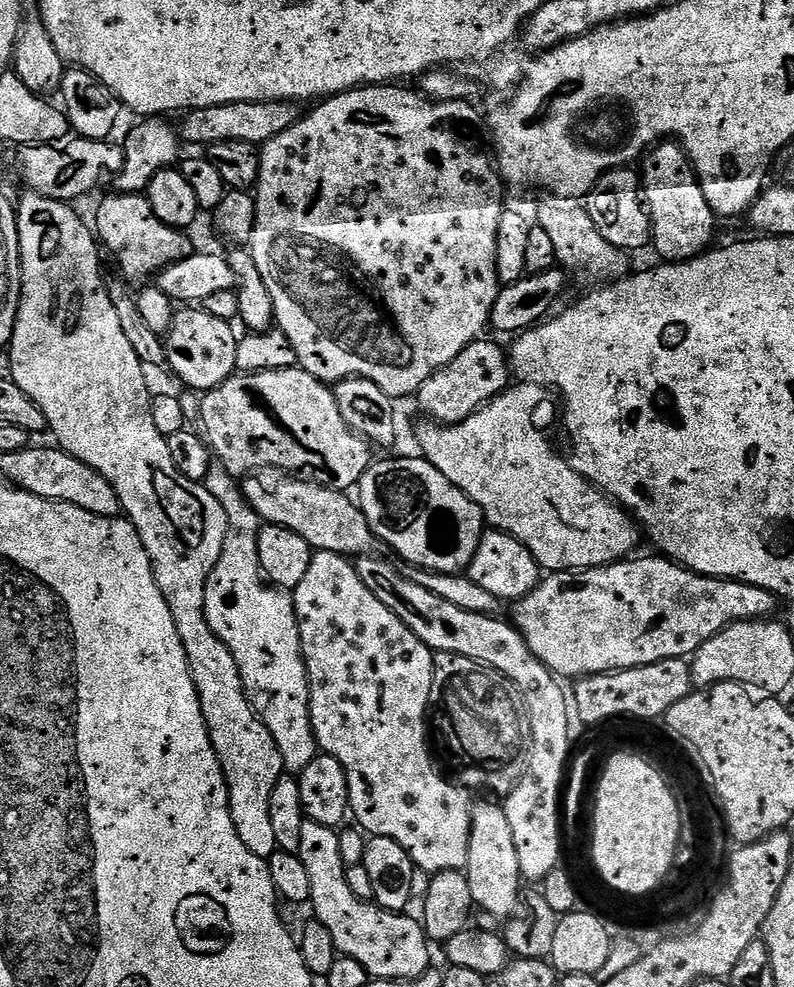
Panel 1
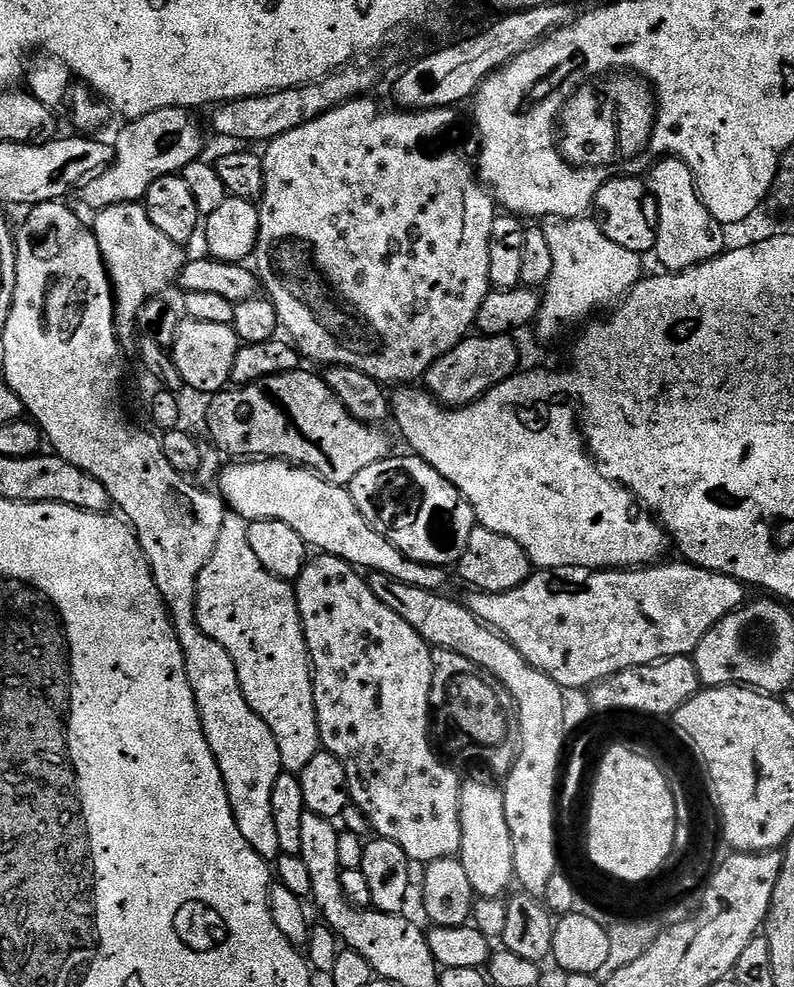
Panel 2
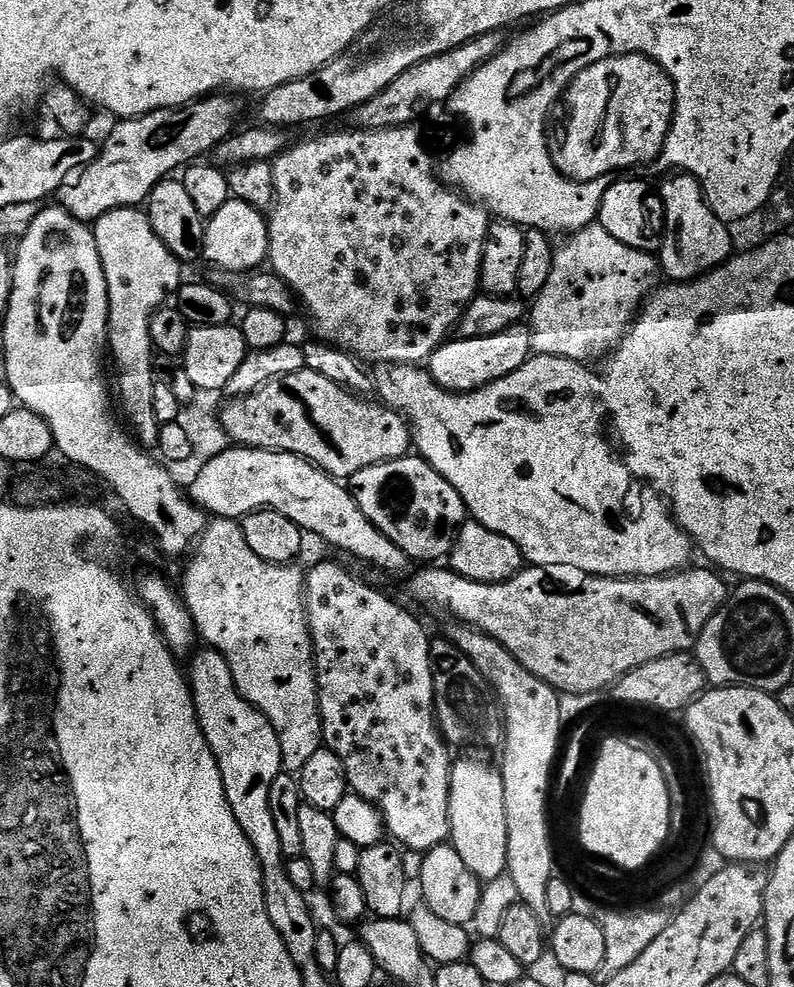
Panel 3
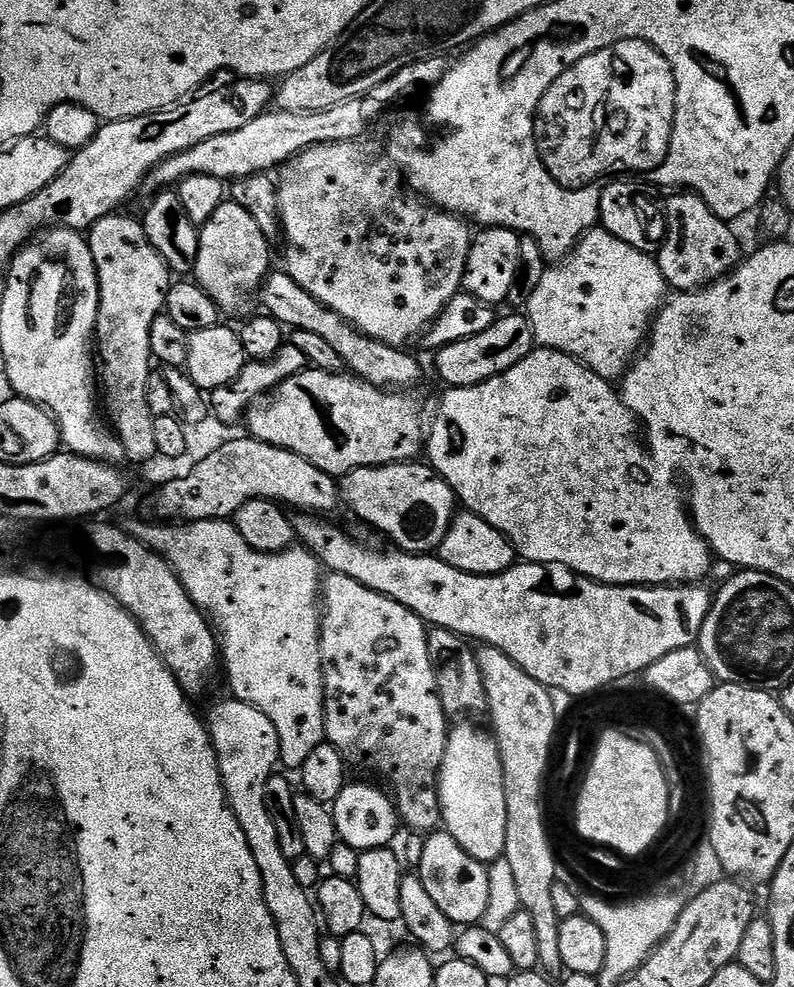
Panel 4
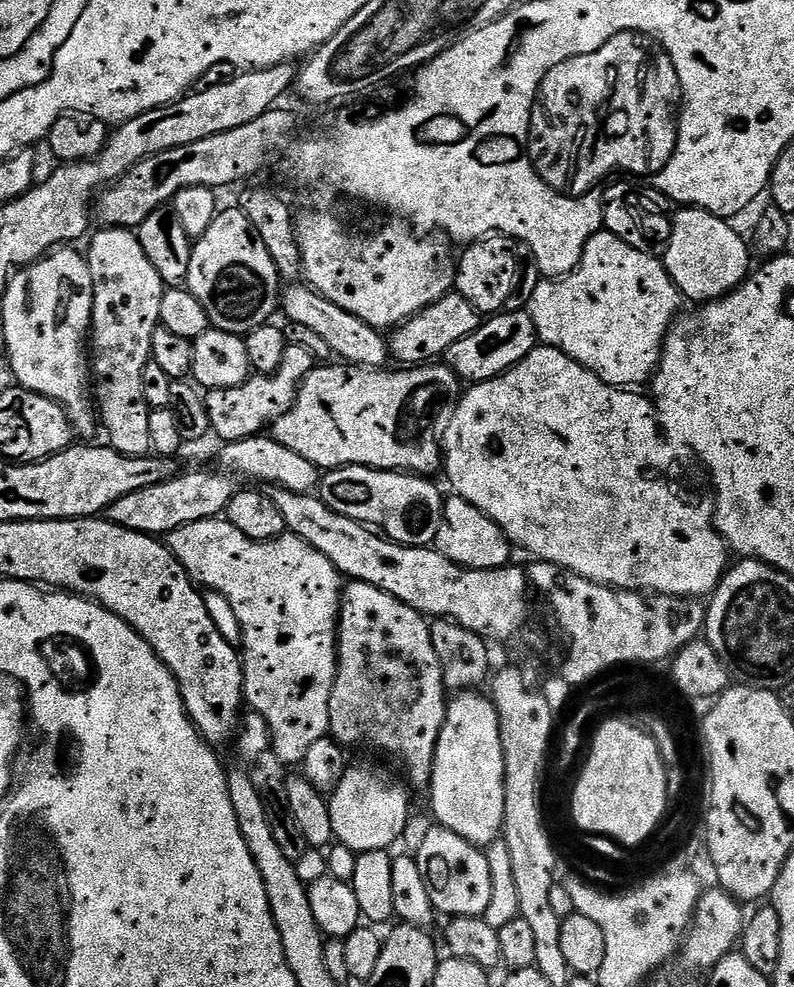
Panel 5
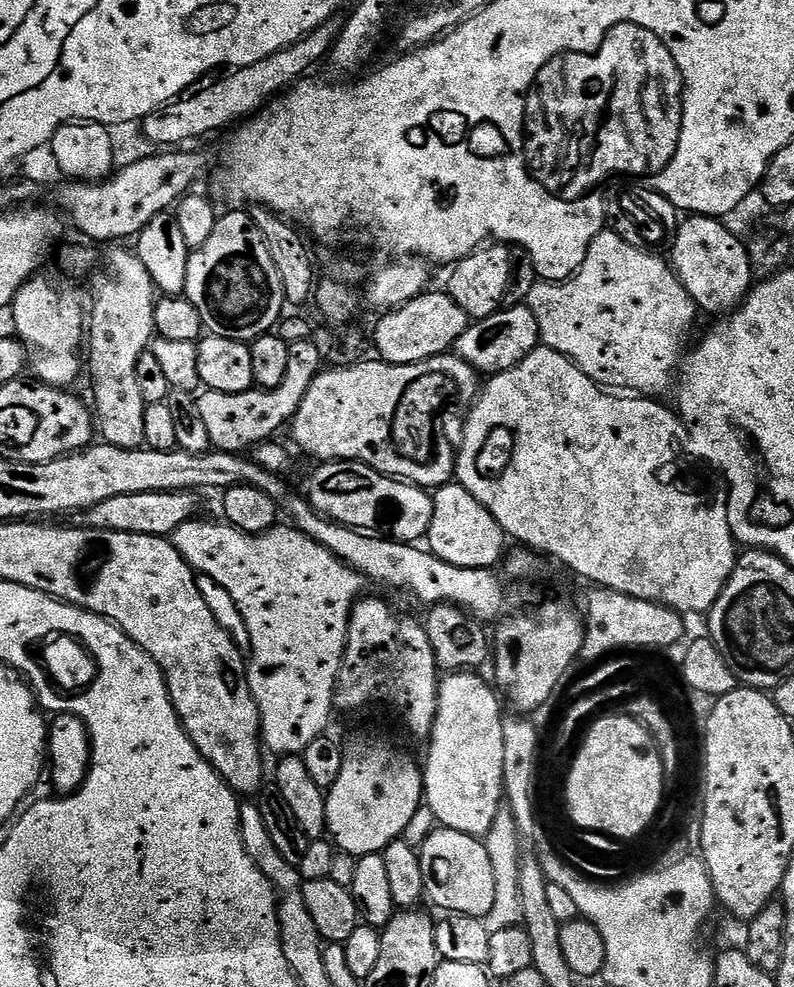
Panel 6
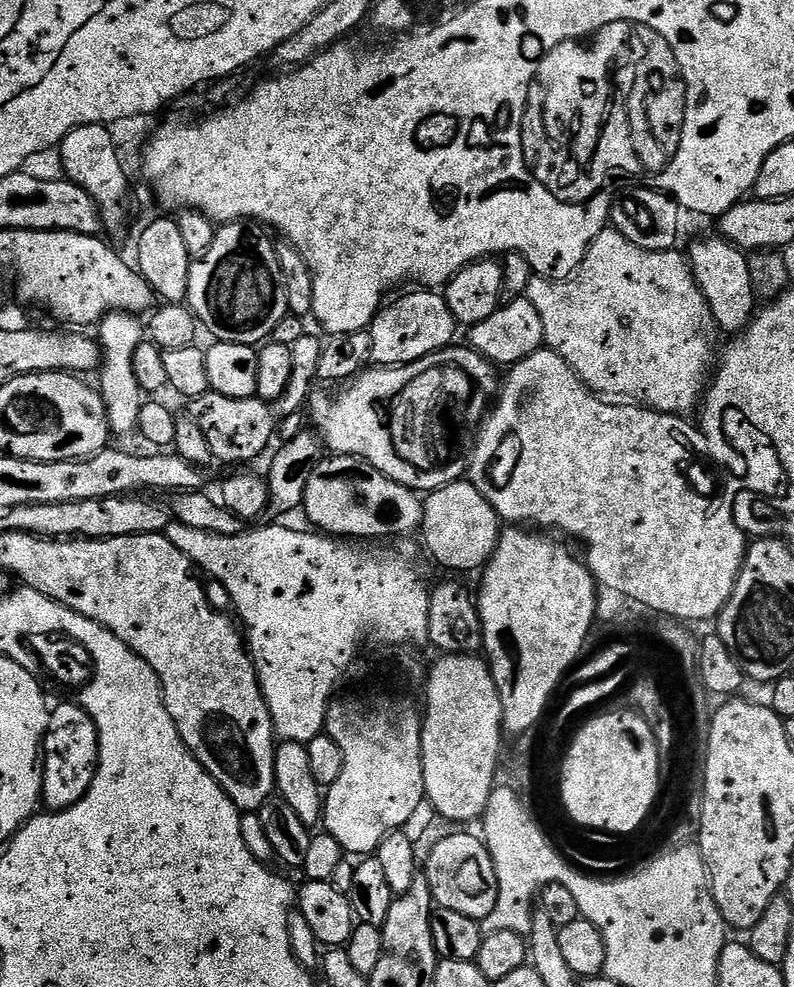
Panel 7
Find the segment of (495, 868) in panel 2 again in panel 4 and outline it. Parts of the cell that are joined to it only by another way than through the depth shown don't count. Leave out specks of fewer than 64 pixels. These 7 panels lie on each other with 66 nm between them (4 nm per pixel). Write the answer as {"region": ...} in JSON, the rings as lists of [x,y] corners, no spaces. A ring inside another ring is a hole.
{"region":[[[460,722],[460,724],[451,729],[448,733],[448,745],[444,751],[442,758],[442,766],[440,767],[440,818],[443,827],[454,838],[454,842],[458,842],[458,846],[462,850],[466,850],[466,854],[470,854],[470,858],[474,858],[478,863],[488,866],[492,861],[499,860],[504,855],[504,847],[506,846],[506,790],[504,789],[504,771],[502,770],[502,762],[500,761],[500,748],[496,744],[496,737],[491,731],[479,728],[476,724],[464,724],[468,722]]]}

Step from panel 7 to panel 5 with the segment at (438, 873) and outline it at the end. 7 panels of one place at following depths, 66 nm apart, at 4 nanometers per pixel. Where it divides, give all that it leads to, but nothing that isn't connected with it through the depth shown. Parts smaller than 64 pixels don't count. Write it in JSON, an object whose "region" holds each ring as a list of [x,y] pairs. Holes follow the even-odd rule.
{"region":[[[434,826],[414,857],[437,913],[445,912],[448,918],[483,917],[486,906],[490,906],[492,883],[487,855],[477,845],[466,842],[466,838],[454,834],[449,828]]]}

